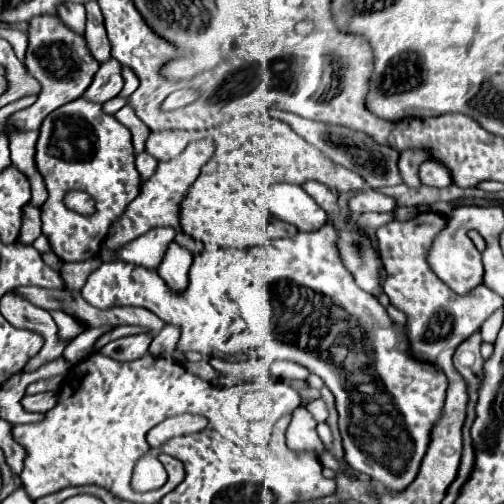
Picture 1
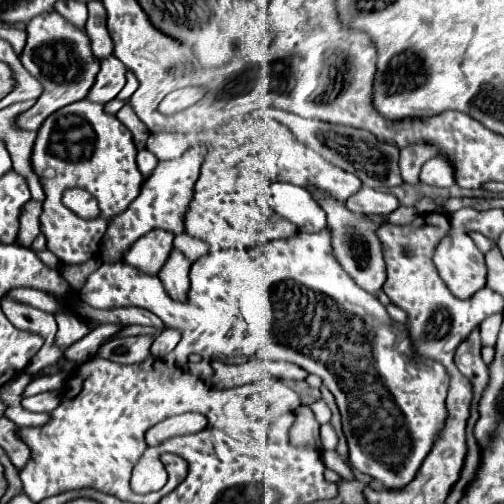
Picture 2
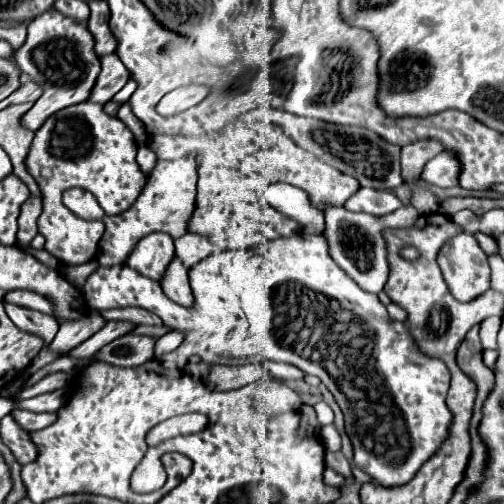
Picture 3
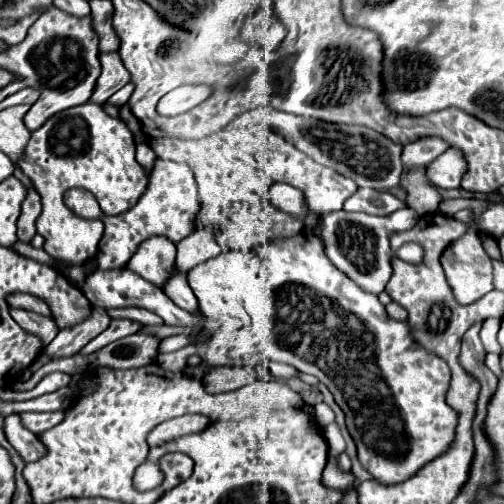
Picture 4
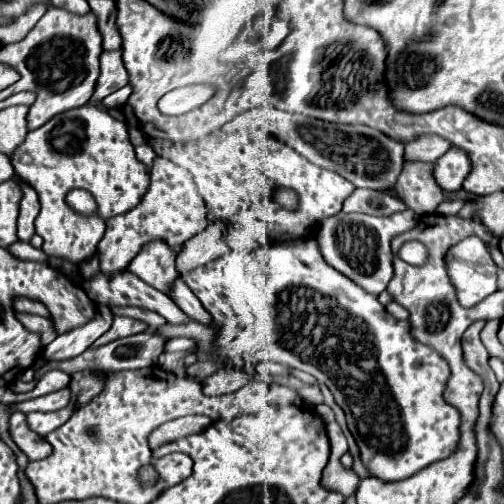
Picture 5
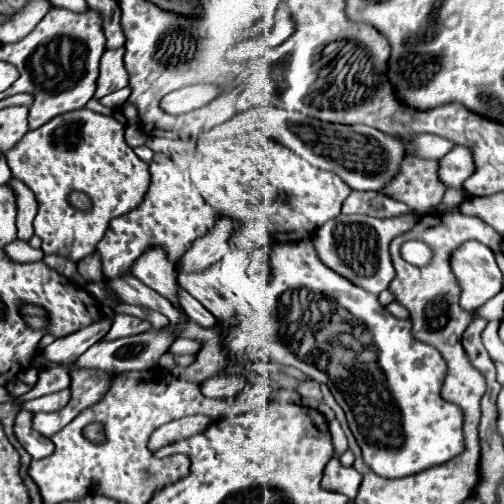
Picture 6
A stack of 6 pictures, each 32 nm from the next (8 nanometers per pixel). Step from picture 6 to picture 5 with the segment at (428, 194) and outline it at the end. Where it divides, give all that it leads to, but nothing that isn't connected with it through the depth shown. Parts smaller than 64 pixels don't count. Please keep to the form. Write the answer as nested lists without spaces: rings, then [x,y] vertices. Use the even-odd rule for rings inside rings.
[[[406,162],[394,190],[418,216],[434,214],[442,202],[442,190],[432,180],[432,164]]]

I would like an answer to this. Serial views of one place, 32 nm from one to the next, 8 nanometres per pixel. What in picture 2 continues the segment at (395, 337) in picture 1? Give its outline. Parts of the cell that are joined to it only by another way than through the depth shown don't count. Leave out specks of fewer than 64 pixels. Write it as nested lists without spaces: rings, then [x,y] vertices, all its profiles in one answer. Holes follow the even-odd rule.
[[[328,228],[316,232],[316,234],[306,234],[306,232],[298,232],[296,236],[292,238],[284,238],[284,240],[272,240],[268,244],[262,244],[262,246],[256,246],[256,248],[250,248],[250,250],[210,250],[208,254],[204,254],[202,258],[198,258],[192,268],[190,268],[190,290],[188,290],[188,300],[174,300],[168,296],[168,292],[164,290],[164,284],[160,282],[158,276],[150,276],[138,268],[132,268],[130,264],[126,262],[112,262],[112,264],[102,264],[96,272],[92,272],[84,284],[84,288],[80,290],[80,298],[94,306],[94,308],[116,308],[116,306],[140,306],[140,308],[146,308],[150,312],[154,312],[166,326],[172,326],[172,328],[178,328],[182,332],[182,340],[180,344],[176,346],[176,350],[172,350],[168,356],[164,356],[164,360],[168,364],[174,364],[174,366],[184,366],[186,364],[186,358],[188,354],[196,352],[200,354],[204,360],[224,360],[224,362],[244,362],[244,360],[250,360],[250,358],[264,358],[270,344],[272,344],[272,350],[274,350],[274,358],[280,358],[282,356],[282,350],[284,350],[284,360],[290,360],[298,366],[302,366],[306,372],[310,374],[318,374],[324,382],[324,386],[334,394],[336,398],[336,404],[338,404],[338,410],[342,414],[342,432],[346,436],[346,442],[348,442],[348,462],[352,468],[372,476],[374,480],[378,480],[384,488],[388,490],[400,490],[404,488],[408,482],[412,482],[412,478],[416,476],[422,460],[426,458],[426,454],[430,452],[434,440],[436,440],[436,434],[438,430],[442,428],[444,420],[446,420],[446,406],[444,406],[444,400],[446,400],[446,390],[448,390],[448,374],[446,370],[442,368],[442,364],[434,362],[434,360],[426,360],[422,356],[416,356],[414,350],[412,350],[412,342],[410,342],[410,336],[408,336],[408,330],[404,324],[398,324],[394,322],[386,308],[378,302],[378,298],[374,294],[368,294],[364,292],[354,280],[352,276],[348,276],[348,272],[340,266],[340,262],[336,260],[334,256],[334,250],[332,250],[332,234]]]

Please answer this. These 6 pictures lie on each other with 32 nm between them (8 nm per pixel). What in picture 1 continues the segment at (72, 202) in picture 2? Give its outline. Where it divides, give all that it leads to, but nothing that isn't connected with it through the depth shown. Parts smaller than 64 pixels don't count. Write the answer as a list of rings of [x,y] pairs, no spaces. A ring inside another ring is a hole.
[[[79,190],[68,192],[64,198],[64,203],[68,208],[76,210],[76,212],[84,214],[85,216],[93,214],[95,210],[94,200],[89,196],[89,194],[86,194],[86,192]]]

